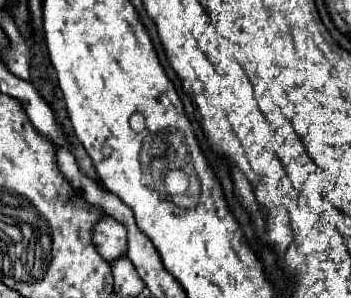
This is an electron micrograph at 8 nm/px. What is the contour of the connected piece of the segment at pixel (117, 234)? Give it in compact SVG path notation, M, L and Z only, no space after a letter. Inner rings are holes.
M102 216L94 230L92 230L92 242L100 256L104 256L108 262L116 260L120 254L126 254L126 228L116 222L112 216Z

